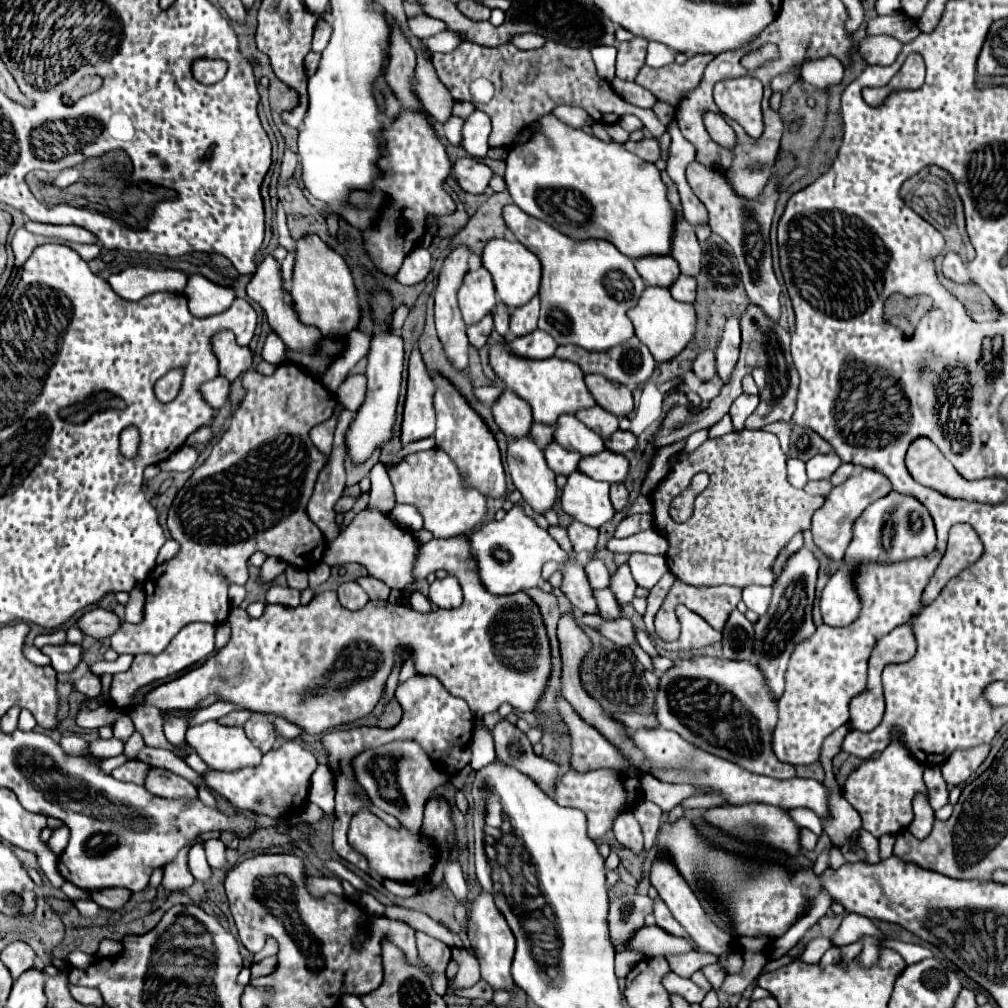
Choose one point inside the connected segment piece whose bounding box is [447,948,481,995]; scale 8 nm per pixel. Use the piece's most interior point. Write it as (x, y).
(468, 974)

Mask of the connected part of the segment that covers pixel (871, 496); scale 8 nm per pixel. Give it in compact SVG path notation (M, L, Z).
M868 468L858 470L844 484L834 486L832 492L826 496L824 506L818 508L812 518L812 536L814 536L816 546L824 554L828 554L836 562L840 562L844 558L844 552L846 552L850 540L852 540L852 526L854 526L856 518L864 512L866 506L870 506L878 498L884 498L890 490L892 490L892 484L888 482L888 478L884 478L884 474L868 470Z

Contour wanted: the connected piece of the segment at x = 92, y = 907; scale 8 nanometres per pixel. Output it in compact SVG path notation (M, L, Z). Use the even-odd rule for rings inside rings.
M72 900L72 902L80 910L80 914L86 916L86 918L94 918L98 914L98 910L100 910L98 904L92 902L92 900Z

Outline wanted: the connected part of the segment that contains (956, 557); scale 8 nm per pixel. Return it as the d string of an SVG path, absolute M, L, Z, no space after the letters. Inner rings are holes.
M954 526L950 530L946 554L924 590L924 602L926 604L932 602L946 586L946 582L964 568L968 568L980 556L980 552L982 552L982 542L974 534L974 530L970 526Z

